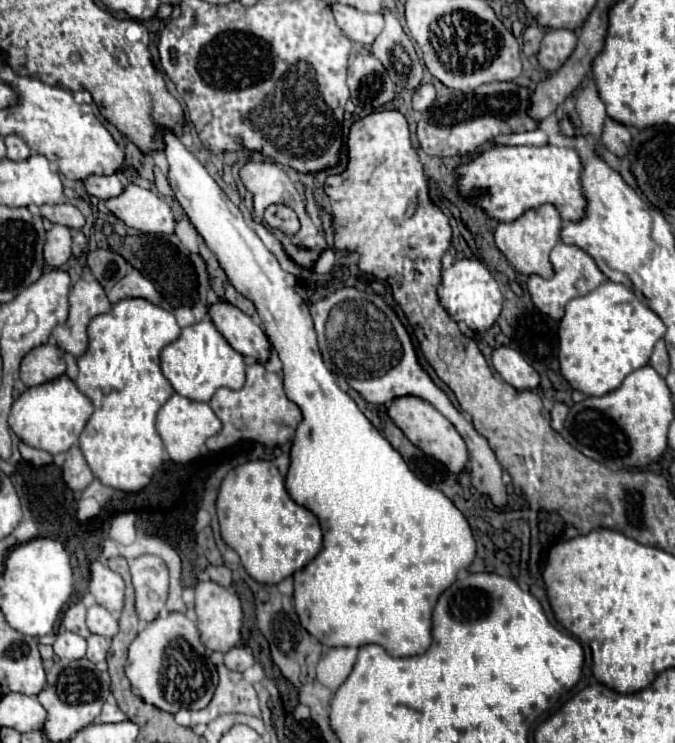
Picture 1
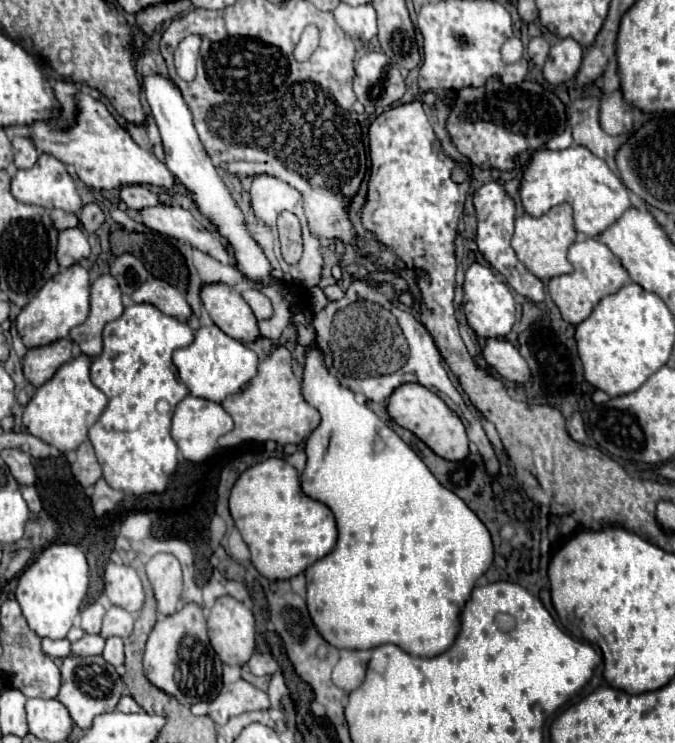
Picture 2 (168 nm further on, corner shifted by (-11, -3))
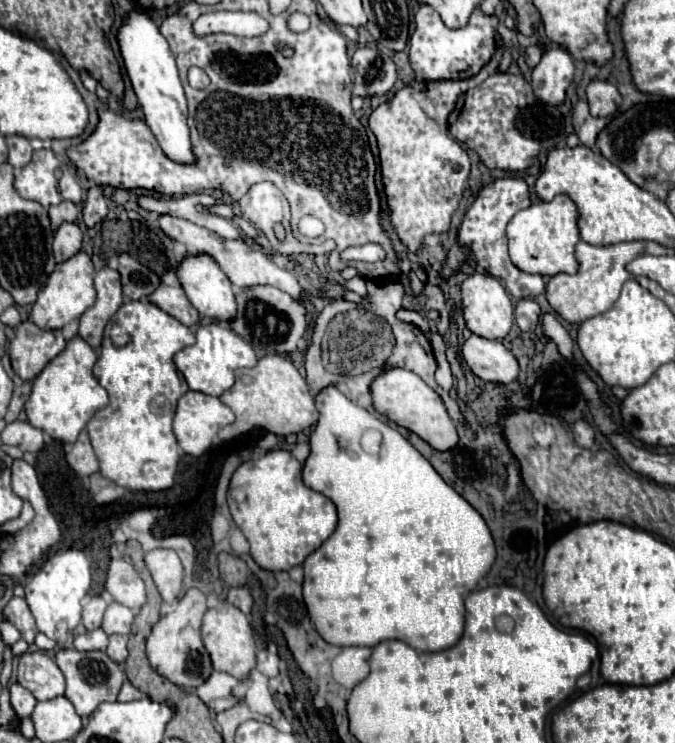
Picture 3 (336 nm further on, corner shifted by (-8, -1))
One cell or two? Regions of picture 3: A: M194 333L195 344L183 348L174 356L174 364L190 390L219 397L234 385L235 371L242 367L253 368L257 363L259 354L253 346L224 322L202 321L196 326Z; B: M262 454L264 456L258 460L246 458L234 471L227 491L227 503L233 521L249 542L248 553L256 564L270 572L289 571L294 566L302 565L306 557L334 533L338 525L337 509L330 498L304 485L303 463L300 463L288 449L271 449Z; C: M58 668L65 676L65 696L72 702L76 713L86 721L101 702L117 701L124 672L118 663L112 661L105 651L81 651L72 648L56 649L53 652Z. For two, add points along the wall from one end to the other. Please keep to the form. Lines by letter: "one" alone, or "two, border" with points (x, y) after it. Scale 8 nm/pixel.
A: one
B: one
C: one

